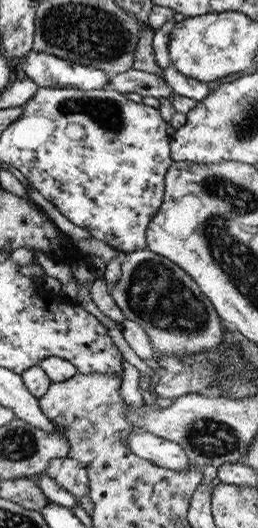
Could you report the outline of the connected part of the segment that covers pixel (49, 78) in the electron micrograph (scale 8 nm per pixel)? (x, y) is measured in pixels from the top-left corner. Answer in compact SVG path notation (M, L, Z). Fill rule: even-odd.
M31 50L23 57L21 65L26 76L40 88L73 88L85 91L108 88L110 77L106 72L62 60L46 52Z

